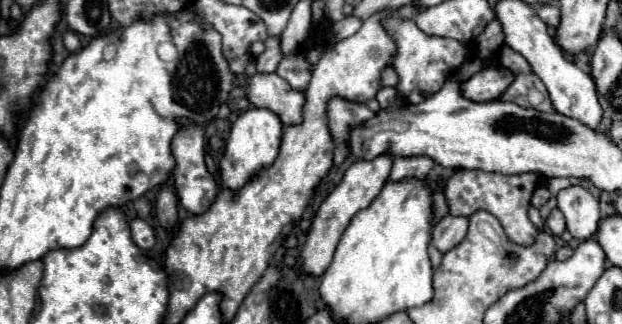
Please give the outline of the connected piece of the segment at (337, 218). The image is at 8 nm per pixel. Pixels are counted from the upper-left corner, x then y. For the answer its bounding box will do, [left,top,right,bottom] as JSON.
[301,155,391,277]

